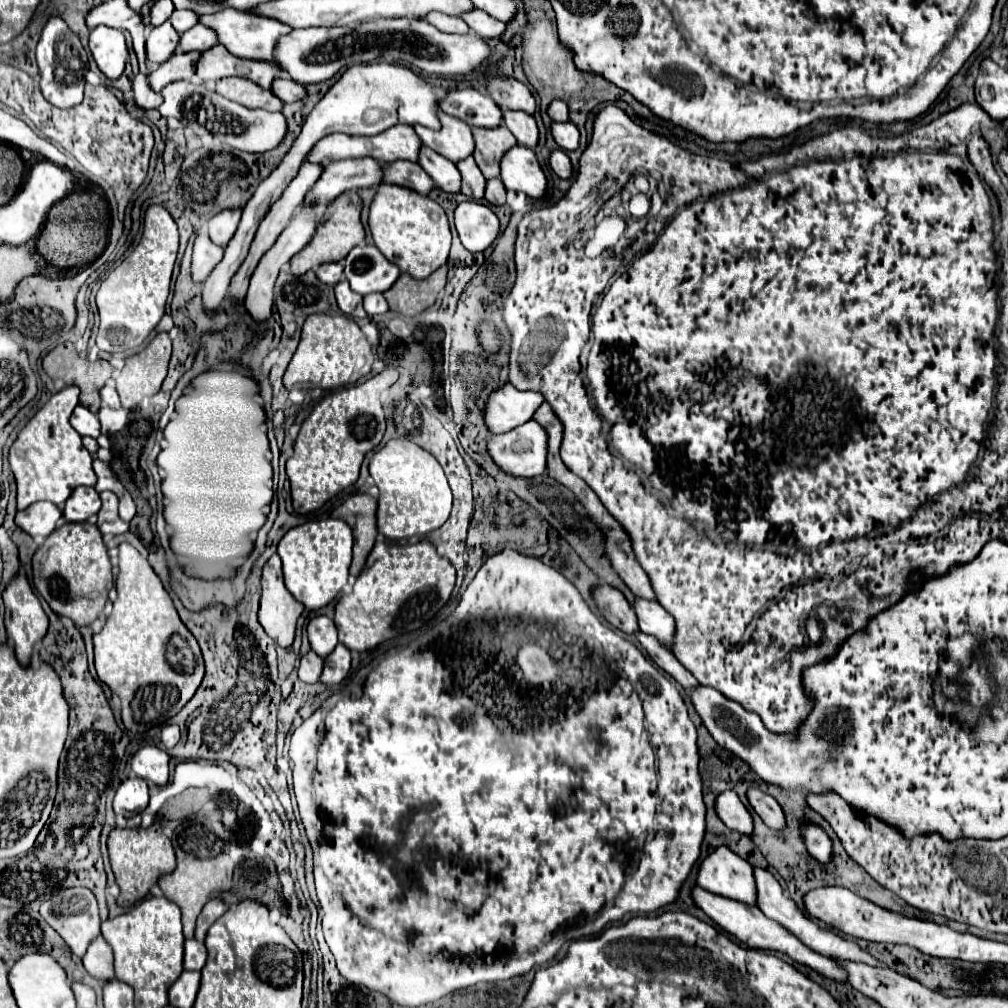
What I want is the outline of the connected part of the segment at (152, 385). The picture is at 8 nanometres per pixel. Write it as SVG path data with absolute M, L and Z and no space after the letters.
M157 334L149 346L125 360L125 368L117 376L117 392L125 410L135 408L145 396L159 392L171 358L171 340Z

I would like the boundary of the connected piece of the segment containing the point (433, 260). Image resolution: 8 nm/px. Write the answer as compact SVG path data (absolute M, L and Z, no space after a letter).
M379 184L367 222L375 246L385 254L385 258L389 258L389 262L399 266L401 272L407 272L413 278L427 278L447 262L451 248L449 222L445 210L429 196L393 184Z

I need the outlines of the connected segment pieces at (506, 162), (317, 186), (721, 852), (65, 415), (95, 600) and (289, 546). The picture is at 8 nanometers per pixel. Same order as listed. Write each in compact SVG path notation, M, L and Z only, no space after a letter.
M513 146L501 158L501 180L507 190L525 192L531 198L541 198L547 188L547 178L527 146Z
M353 158L329 162L323 166L319 182L313 184L305 202L329 204L345 190L377 186L381 182L381 164L373 158Z
M727 846L715 848L699 866L697 884L713 894L755 904L753 868Z
M75 384L65 386L63 390L53 394L37 410L37 414L21 428L19 436L11 444L11 448L9 448L9 464L11 464L11 470L15 474L15 482L17 482L17 510L25 510L27 506L31 506L33 502L39 502L39 500L49 500L49 502L53 502L57 506L63 506L65 500L69 498L69 494L77 486L95 486L95 472L91 468L93 458L85 450L85 446L81 444L81 436L69 424L69 416L71 416L73 408L77 404L79 404L79 388Z
M89 522L59 526L35 552L33 586L55 614L71 618L77 626L91 624L103 610L111 588L111 562L99 528Z
M325 518L291 528L279 542L279 556L283 560L283 576L287 590L311 610L327 606L347 584L351 546L353 534L343 520Z

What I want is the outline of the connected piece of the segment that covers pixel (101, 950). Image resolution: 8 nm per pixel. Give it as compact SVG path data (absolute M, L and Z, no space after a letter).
M99 936L95 942L91 942L87 954L83 956L83 966L99 982L109 982L115 978L113 972L113 952L111 946Z

